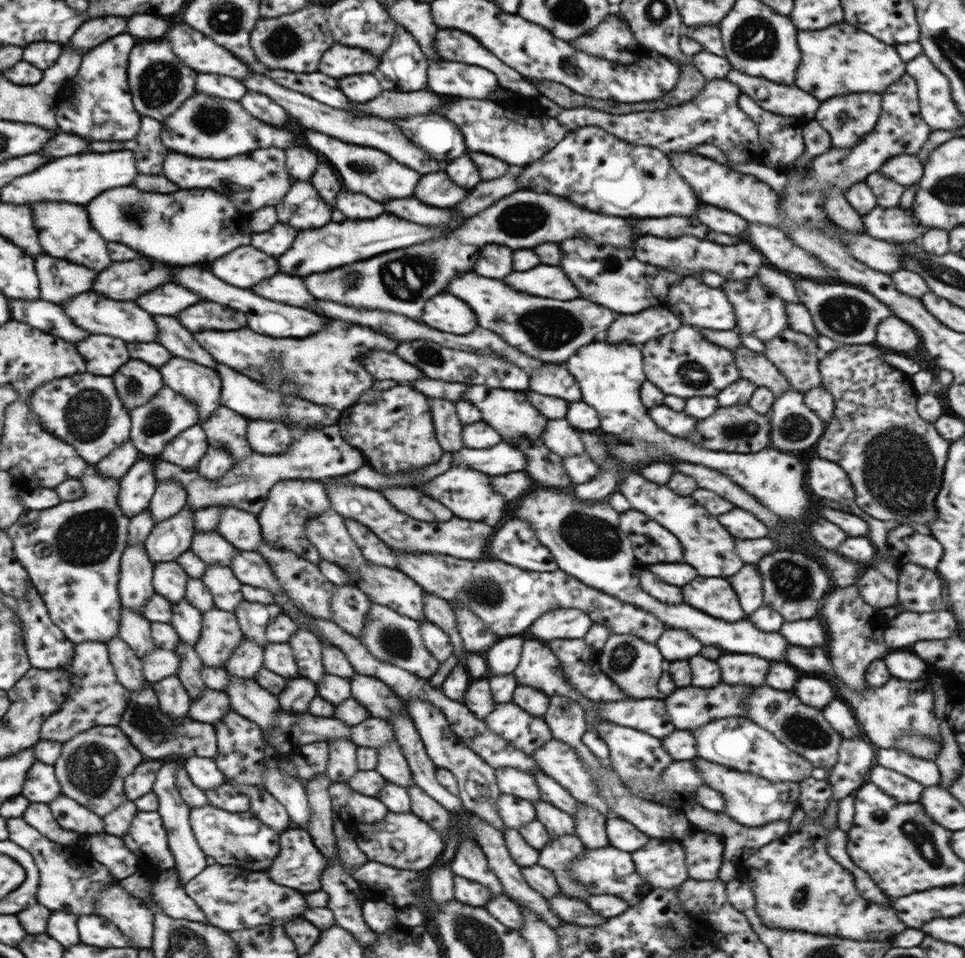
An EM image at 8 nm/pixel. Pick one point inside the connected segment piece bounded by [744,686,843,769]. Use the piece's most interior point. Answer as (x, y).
(803, 729)

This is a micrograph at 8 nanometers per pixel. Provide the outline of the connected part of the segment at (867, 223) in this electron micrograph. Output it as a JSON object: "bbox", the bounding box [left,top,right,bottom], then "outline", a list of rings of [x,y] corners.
{"bbox":[863,206,929,243],"outline":[[[896,206],[892,208],[876,207],[863,216],[864,233],[874,239],[891,243],[918,241],[920,233],[929,228],[918,224],[918,217],[910,209]]]}

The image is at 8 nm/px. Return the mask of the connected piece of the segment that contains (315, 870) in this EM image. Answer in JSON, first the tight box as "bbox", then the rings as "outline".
{"bbox":[263,827,329,893],"outline":[[[290,827],[288,830],[285,830],[280,837],[280,852],[267,870],[263,872],[267,873],[272,882],[293,888],[301,893],[313,893],[316,892],[316,890],[321,890],[323,887],[321,876],[325,873],[329,862],[320,852],[320,849],[312,843],[311,834],[307,829]]]}

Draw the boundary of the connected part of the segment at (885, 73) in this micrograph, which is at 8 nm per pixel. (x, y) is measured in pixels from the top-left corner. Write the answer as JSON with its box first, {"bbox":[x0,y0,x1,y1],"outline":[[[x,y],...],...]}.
{"bbox":[795,21,905,101],"outline":[[[844,21],[824,30],[799,30],[796,40],[801,61],[795,74],[795,85],[819,101],[857,92],[882,94],[905,73],[905,62],[894,45],[884,44]]]}

